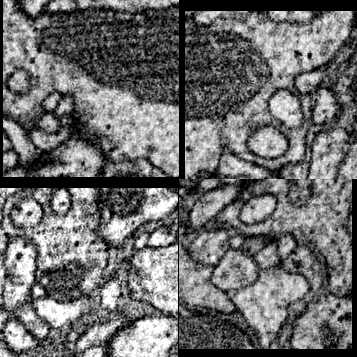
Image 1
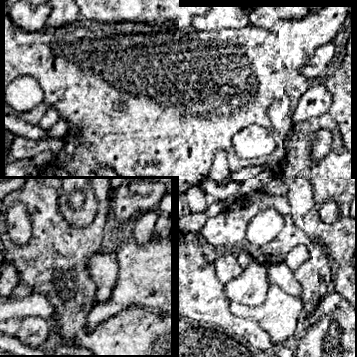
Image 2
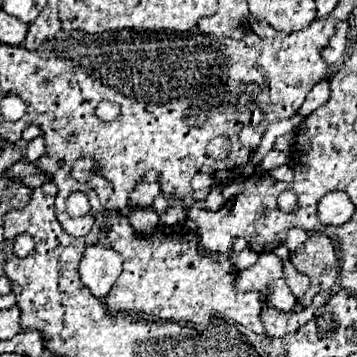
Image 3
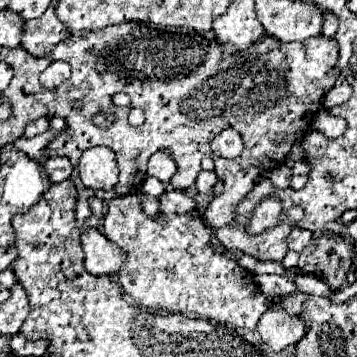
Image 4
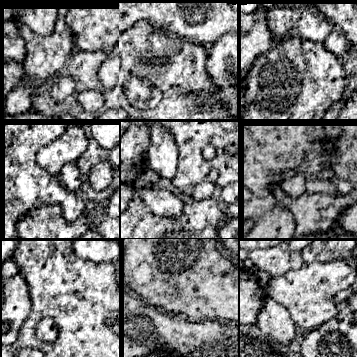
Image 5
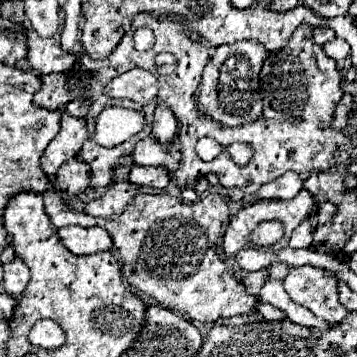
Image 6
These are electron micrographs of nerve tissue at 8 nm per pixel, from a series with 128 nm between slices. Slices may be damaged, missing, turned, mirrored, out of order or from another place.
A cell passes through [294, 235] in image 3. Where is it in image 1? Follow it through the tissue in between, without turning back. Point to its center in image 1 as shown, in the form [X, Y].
[286, 246]

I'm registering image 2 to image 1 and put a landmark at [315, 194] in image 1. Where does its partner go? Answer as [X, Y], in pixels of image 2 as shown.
[316, 196]

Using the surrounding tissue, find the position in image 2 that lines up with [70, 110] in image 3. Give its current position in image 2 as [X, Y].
[83, 107]

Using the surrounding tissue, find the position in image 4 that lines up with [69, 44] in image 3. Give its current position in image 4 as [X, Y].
[76, 37]

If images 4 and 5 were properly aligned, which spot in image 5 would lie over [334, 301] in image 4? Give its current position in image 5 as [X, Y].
[336, 303]

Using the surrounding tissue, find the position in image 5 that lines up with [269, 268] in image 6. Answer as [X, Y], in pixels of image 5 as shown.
[271, 270]

